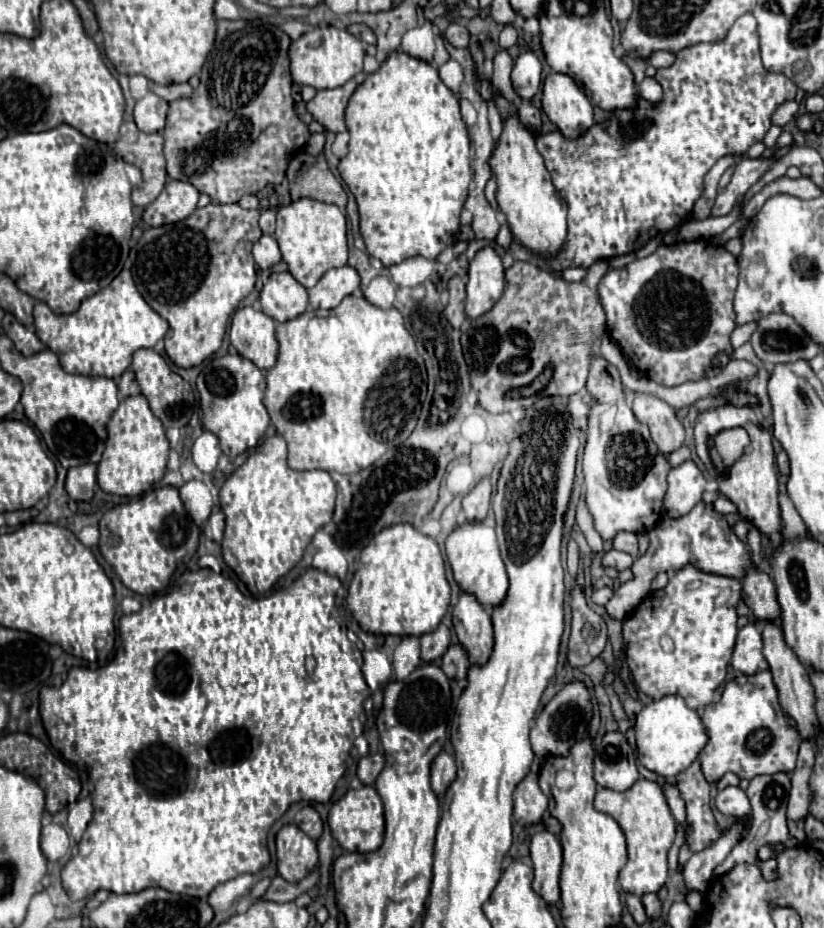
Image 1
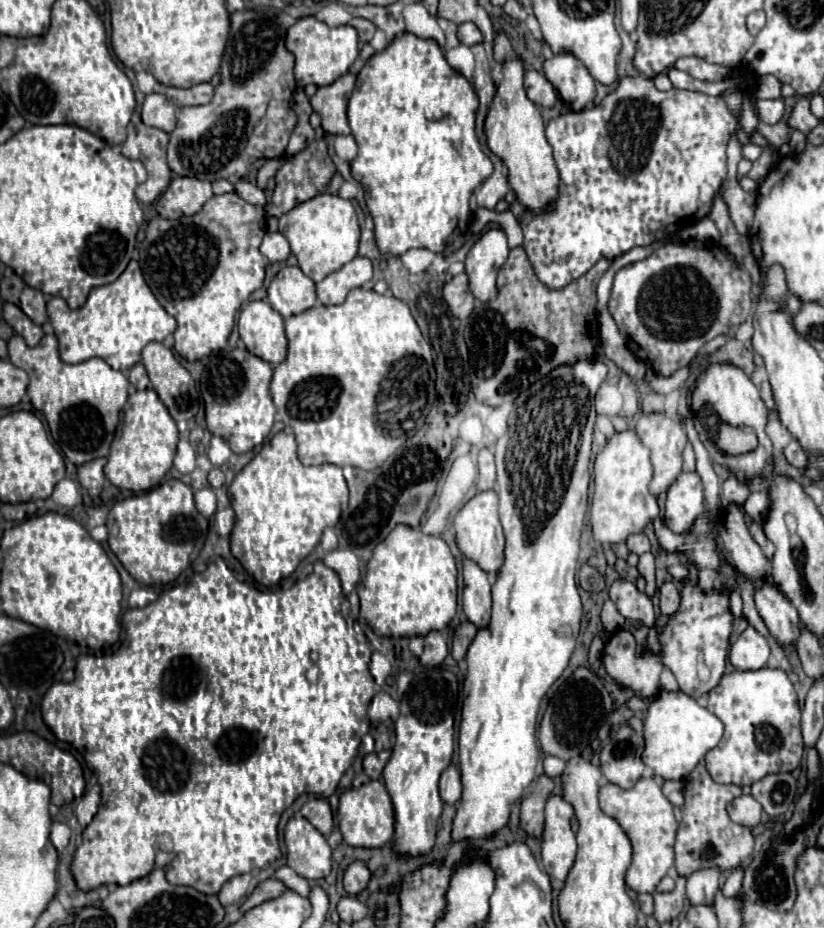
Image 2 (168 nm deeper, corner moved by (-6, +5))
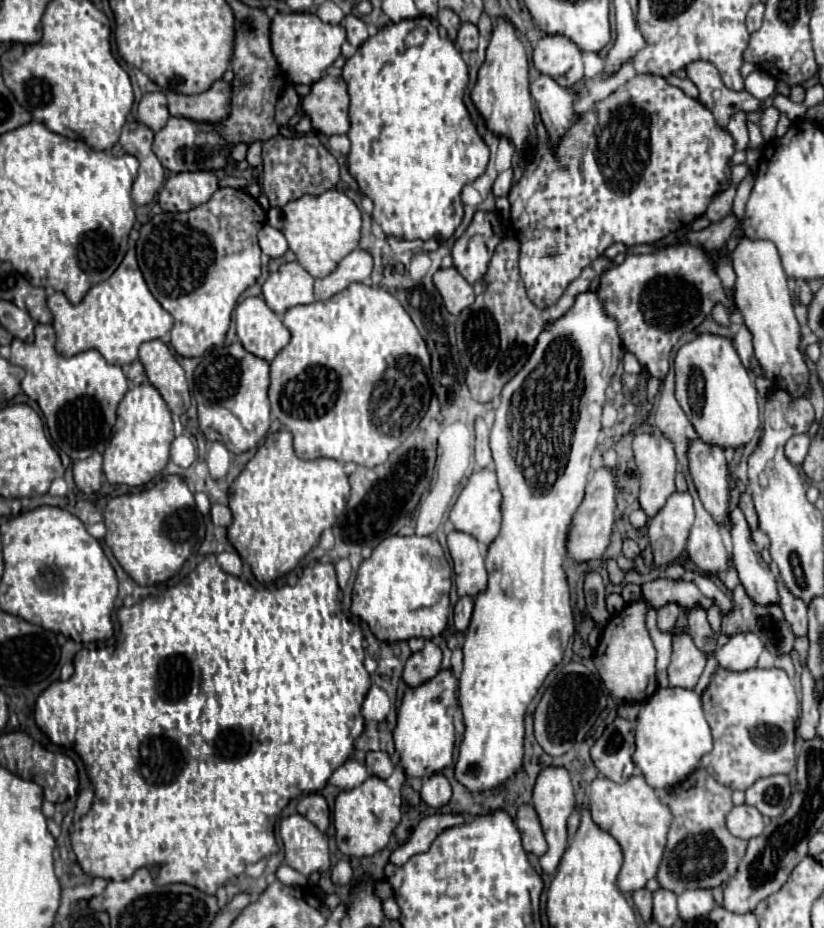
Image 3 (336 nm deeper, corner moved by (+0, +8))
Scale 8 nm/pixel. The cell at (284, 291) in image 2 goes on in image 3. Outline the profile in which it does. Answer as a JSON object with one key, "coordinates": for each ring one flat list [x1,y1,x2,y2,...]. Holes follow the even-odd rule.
{"coordinates":[[288,262,266,278,262,292,266,304,278,316,282,316,288,308,300,304,312,304,316,300,312,284,314,278,298,262]]}

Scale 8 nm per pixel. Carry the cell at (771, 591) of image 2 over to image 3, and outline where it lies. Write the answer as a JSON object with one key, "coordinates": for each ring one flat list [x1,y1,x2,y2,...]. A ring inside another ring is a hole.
{"coordinates":[[734,508,730,512,730,520,730,534,734,542,732,562,738,570,746,594,750,594,750,598,754,598,754,602,758,602,760,606,778,604,778,574,772,570,770,564,762,560,760,550,750,536,748,522,740,508]]}

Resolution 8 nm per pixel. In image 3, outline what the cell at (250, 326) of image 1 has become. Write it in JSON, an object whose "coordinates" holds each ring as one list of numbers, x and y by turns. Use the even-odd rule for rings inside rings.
{"coordinates":[[244,298,236,306,236,334,250,354,268,362,290,342,290,332,262,298]]}

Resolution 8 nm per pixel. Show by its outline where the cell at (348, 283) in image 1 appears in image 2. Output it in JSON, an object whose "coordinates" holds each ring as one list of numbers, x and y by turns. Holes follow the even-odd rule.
{"coordinates":[[354,257,336,273,330,273,324,281,316,285,318,299,322,305,340,305,344,303,346,295,356,289,364,287,372,279,372,263,368,257]]}

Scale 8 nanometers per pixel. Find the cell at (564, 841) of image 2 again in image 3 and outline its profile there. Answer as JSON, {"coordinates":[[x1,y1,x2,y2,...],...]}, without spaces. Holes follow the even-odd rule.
{"coordinates":[[546,768,546,770,542,770,538,774,538,780,536,780,536,786,534,786,532,804,534,804,536,812,538,812,538,818,540,818,546,842,548,842,546,854,540,856,540,866,542,866,544,872,554,874,556,868,558,868,558,864,560,864,560,860,562,860,562,854,564,854,564,850,568,846,566,820,568,820,568,816,570,816,570,812,574,810,574,804,576,804,570,774,564,768]]}

